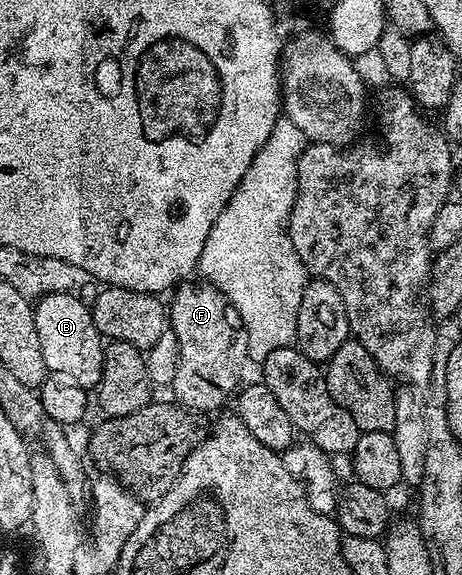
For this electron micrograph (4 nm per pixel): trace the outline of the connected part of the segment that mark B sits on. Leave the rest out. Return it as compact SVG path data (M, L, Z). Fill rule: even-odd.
M73 292L48 294L34 304L34 321L36 322L36 335L40 338L40 350L44 353L44 362L47 369L52 372L70 375L75 382L87 390L97 389L102 373L102 353L104 351L104 337L96 330L94 313L91 305L81 300L81 295Z

